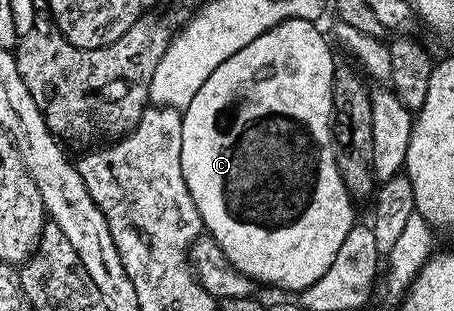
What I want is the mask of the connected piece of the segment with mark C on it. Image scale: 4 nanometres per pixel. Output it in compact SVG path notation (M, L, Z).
M289 18L278 26L266 30L266 34L258 34L250 46L238 50L206 82L202 82L202 90L190 98L190 102L182 109L182 178L186 178L186 186L198 212L204 222L207 235L213 236L220 249L226 254L234 267L246 274L254 282L260 280L264 284L273 284L276 288L285 288L288 292L299 294L318 282L334 262L335 254L342 247L346 234L357 223L358 217L352 209L354 197L346 190L336 165L336 145L332 143L332 52L328 49L328 40L315 28L308 18Z

